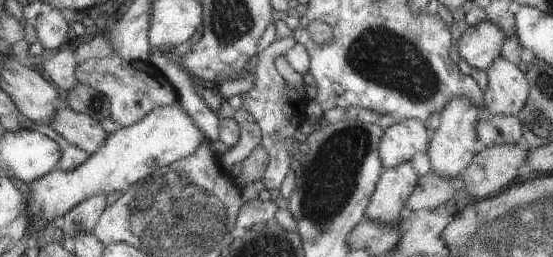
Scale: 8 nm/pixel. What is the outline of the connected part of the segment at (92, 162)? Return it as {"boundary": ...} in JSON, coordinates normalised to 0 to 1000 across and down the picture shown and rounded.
{"boundary":[[[322,397],[277,420],[242,482],[193,521],[183,568],[137,654],[123,665],[98,654],[78,689],[63,693],[54,763],[47,794],[40,794],[36,829],[43,833],[56,911],[81,907],[94,887],[89,864],[119,833],[145,782],[177,751],[222,751],[244,708],[264,693],[278,658],[340,607],[365,549],[367,521]]]}

